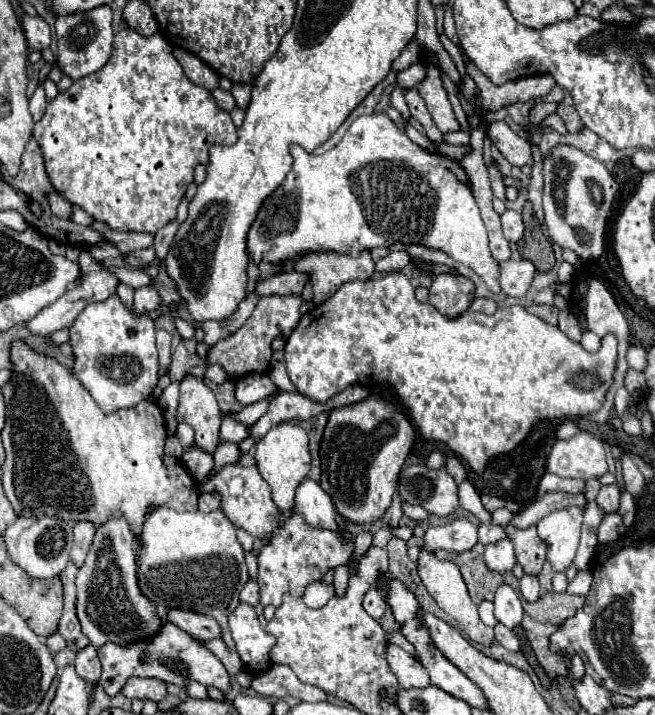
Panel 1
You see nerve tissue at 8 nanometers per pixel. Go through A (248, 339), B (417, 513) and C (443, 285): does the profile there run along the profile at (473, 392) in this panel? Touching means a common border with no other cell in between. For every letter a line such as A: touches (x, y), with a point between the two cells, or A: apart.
A: touches (294, 328)
B: apart
C: touches (445, 314)

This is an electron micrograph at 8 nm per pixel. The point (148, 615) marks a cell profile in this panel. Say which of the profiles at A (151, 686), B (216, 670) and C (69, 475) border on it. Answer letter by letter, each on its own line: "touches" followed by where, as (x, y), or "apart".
A: apart
B: touches (134, 642)
C: touches (126, 522)

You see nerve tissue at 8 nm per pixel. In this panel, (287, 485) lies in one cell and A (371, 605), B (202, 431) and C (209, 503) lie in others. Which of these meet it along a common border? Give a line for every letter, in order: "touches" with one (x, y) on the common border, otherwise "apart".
A: apart
B: apart
C: apart

